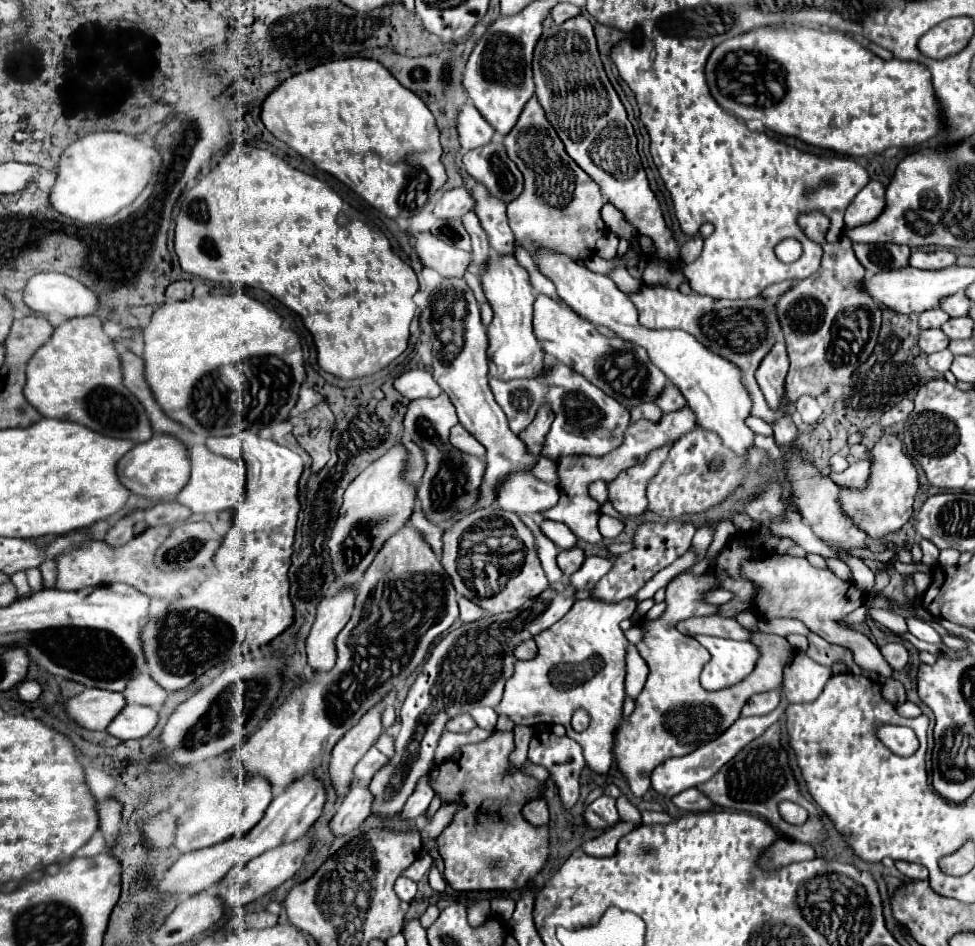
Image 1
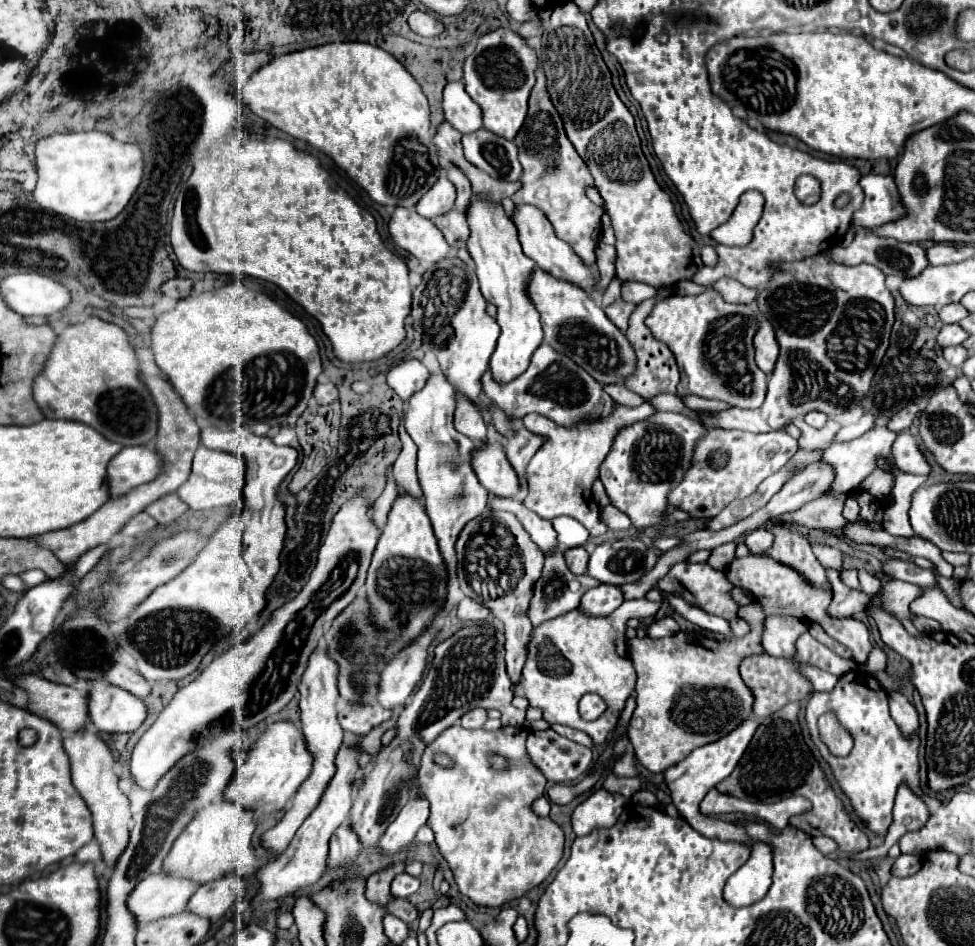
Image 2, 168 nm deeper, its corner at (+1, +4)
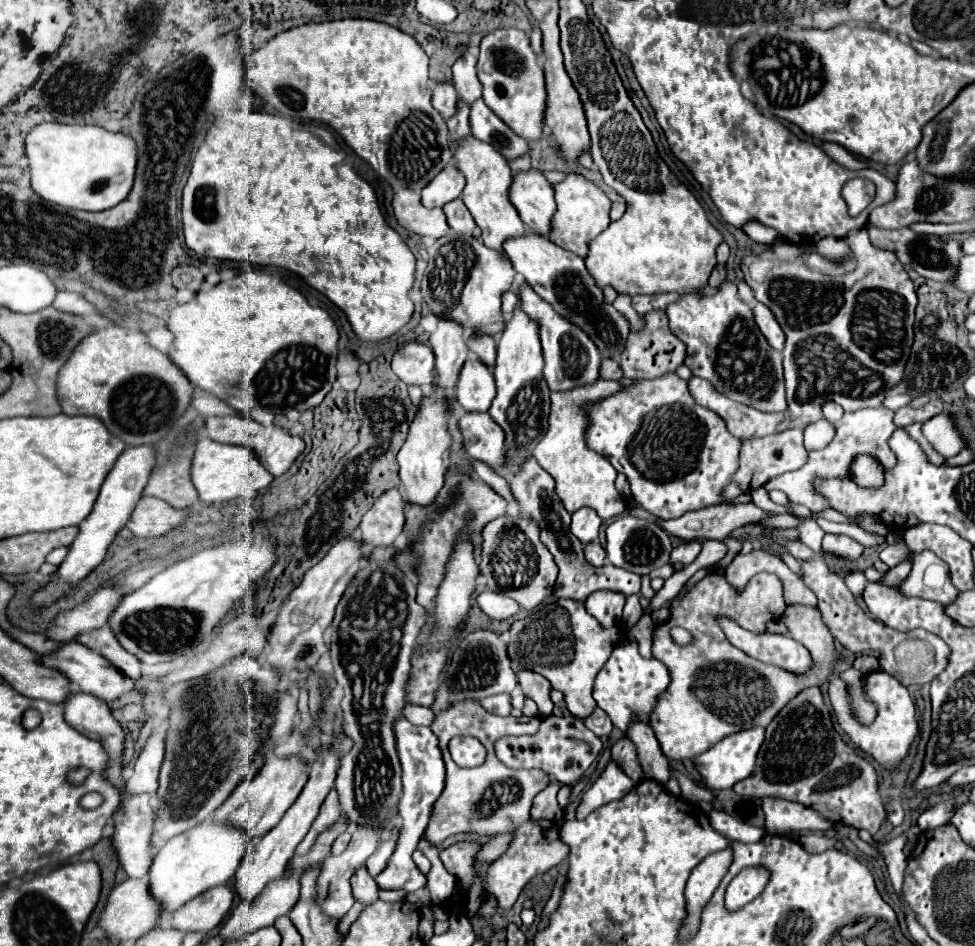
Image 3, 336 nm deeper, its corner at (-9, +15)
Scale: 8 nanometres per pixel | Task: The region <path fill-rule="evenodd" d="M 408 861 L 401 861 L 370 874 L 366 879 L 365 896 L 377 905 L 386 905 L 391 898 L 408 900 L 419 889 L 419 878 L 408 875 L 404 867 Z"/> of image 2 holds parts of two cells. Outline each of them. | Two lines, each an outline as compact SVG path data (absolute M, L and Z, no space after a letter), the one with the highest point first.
M401 861L393 866L388 866L384 870L380 870L373 874L370 874L366 879L365 896L370 902L377 903L377 905L386 905L391 898L393 898L391 892L391 881L395 875L404 872L404 867L408 861Z
M402 872L392 878L390 888L393 898L408 900L416 891L418 891L419 885L419 878Z

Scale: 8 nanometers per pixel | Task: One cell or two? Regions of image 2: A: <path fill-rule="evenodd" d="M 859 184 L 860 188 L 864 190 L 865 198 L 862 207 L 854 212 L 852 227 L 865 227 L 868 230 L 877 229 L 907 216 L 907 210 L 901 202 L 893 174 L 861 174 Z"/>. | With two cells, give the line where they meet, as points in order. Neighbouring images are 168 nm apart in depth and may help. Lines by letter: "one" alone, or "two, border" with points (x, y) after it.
A: one

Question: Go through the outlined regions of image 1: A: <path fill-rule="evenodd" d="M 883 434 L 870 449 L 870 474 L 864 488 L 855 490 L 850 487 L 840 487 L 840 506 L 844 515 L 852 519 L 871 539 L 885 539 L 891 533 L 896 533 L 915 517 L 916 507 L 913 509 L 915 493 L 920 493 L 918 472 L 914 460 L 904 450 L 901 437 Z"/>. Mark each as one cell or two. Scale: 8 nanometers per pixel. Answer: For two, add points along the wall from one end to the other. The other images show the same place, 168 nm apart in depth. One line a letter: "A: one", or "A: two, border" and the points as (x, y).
A: one

